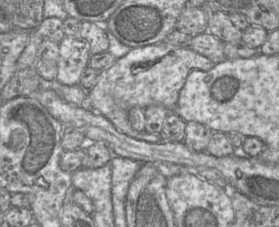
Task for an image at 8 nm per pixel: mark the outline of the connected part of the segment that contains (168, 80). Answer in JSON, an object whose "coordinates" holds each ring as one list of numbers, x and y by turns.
{"coordinates":[[164,43,134,47,126,55,118,58,112,66,100,71,96,83,87,91,86,105,105,116,121,133,140,140,140,132,130,125,129,110,151,105,174,110,190,71,208,71,213,66,214,63,210,59,188,47]]}

